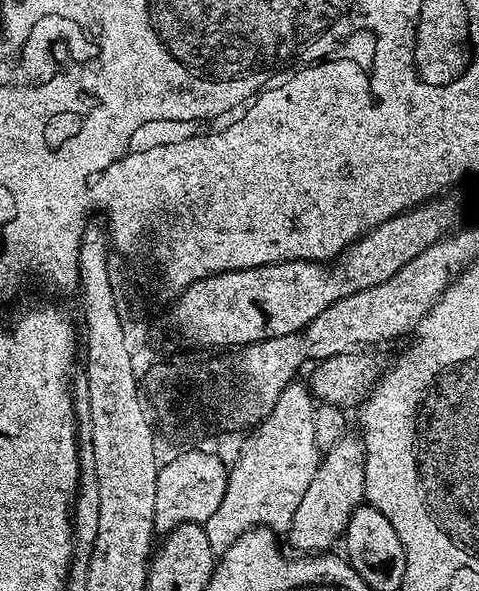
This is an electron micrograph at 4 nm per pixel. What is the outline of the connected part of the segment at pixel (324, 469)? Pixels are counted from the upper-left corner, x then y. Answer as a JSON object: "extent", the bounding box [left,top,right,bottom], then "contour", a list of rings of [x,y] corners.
{"extent":[288,436,366,551],"contour":[[[342,436],[321,455],[316,476],[312,476],[312,484],[308,484],[308,492],[304,492],[304,500],[300,500],[300,508],[296,508],[296,516],[290,521],[288,537],[292,545],[299,546],[299,551],[329,551],[333,547],[330,545],[345,535],[352,512],[364,502],[365,463],[366,450],[357,437]]]}

